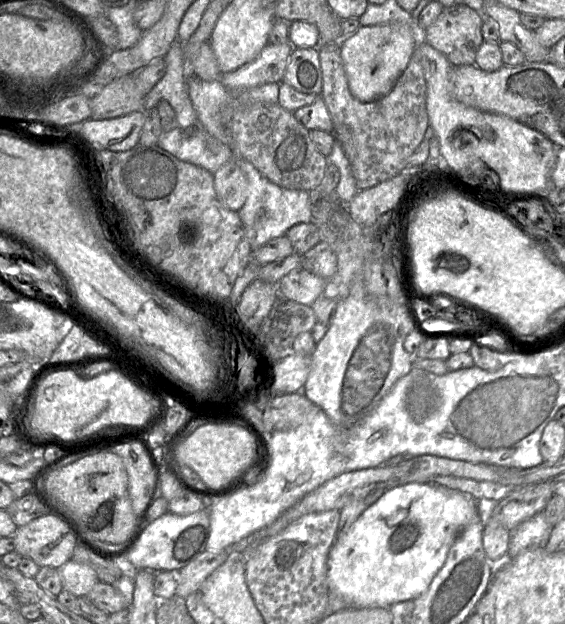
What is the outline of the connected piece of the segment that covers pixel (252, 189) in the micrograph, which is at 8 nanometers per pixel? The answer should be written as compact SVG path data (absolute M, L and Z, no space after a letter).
M237 158L240 169L248 180L248 197L239 211L252 251L259 249L272 239L286 235L296 224L312 221L314 192L286 189L266 178L249 161Z

